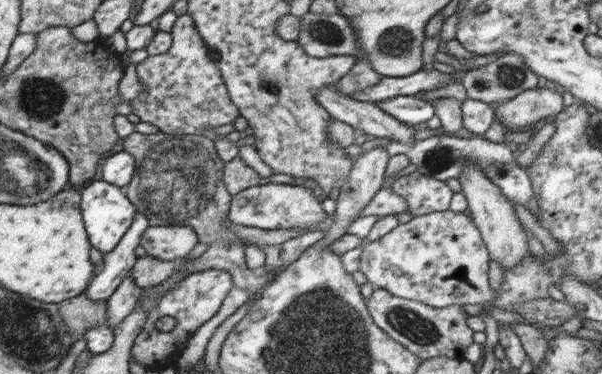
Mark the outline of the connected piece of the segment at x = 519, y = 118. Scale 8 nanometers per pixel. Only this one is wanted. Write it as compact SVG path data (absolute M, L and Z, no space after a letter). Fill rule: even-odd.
M541 84L536 88L520 92L514 98L500 102L500 105L493 111L493 120L500 122L504 130L515 128L530 128L542 118L554 117L563 109L562 99L559 93L547 84Z

